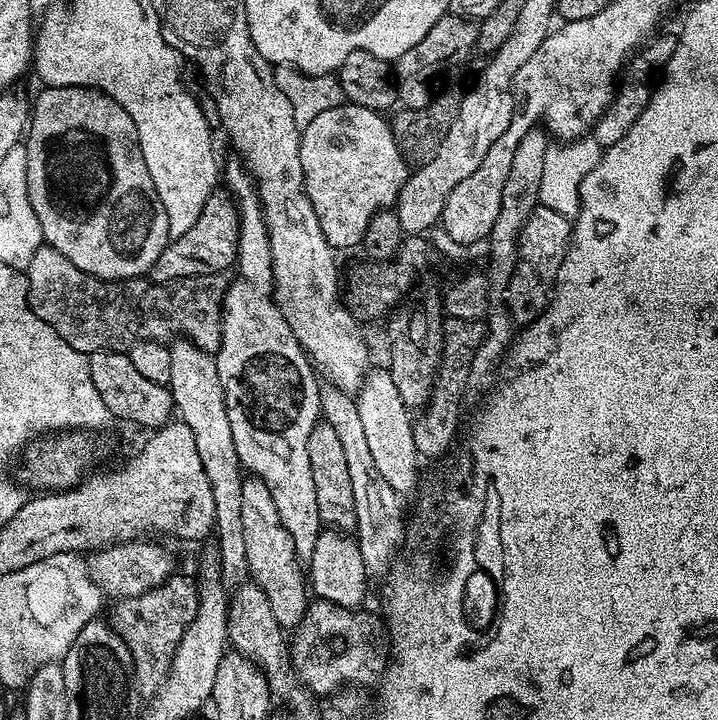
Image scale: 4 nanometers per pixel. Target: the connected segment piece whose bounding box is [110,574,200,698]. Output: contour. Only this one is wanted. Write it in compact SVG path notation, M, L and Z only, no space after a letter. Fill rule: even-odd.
M173 574L168 581L146 594L116 600L113 603L110 623L112 629L126 642L132 655L132 670L141 697L151 698L166 682L178 644L198 614L200 589L197 581L188 576Z

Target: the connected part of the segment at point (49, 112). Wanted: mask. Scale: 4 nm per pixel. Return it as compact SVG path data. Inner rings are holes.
M44 86L36 96L36 104L31 105L30 119L26 129L26 190L30 194L30 206L34 214L38 214L38 226L42 226L44 244L58 250L63 258L69 259L79 270L94 278L102 280L126 280L143 277L151 273L154 262L162 254L164 247L170 243L168 235L168 219L166 206L162 206L162 198L158 198L158 190L154 190L154 178L150 178L150 170L146 170L146 158L142 158L142 146L138 142L138 130L134 126L134 118L114 102L105 92L97 88L69 88L67 86Z

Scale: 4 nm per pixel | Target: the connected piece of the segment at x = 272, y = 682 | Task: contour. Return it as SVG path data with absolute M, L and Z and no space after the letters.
M255 582L241 584L231 595L228 606L228 638L235 651L241 652L250 663L257 664L261 674L268 679L268 689L273 697L280 699L281 696L282 699L288 700L293 695L294 703L303 702L305 693L296 692L298 681L296 672L292 669L292 655L285 629L281 628L274 618L274 612L270 610L266 596Z

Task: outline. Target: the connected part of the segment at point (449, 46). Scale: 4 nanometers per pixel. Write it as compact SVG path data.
M445 14L430 26L430 31L418 46L410 46L406 54L402 54L394 62L394 79L399 103L404 108L421 108L426 106L434 95L432 83L439 72L447 70L451 64L460 64L476 48L478 28L471 20L464 20L460 16Z

